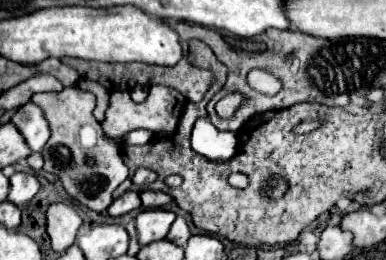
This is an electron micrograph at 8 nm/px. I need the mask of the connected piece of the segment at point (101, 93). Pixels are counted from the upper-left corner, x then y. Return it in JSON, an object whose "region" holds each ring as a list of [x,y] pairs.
{"region":[[[78,80],[76,82],[78,88],[82,90],[88,90],[96,96],[96,108],[94,108],[94,116],[98,122],[104,120],[104,112],[108,108],[108,90],[102,86],[102,84],[96,84],[96,82],[90,82],[90,80]]]}

